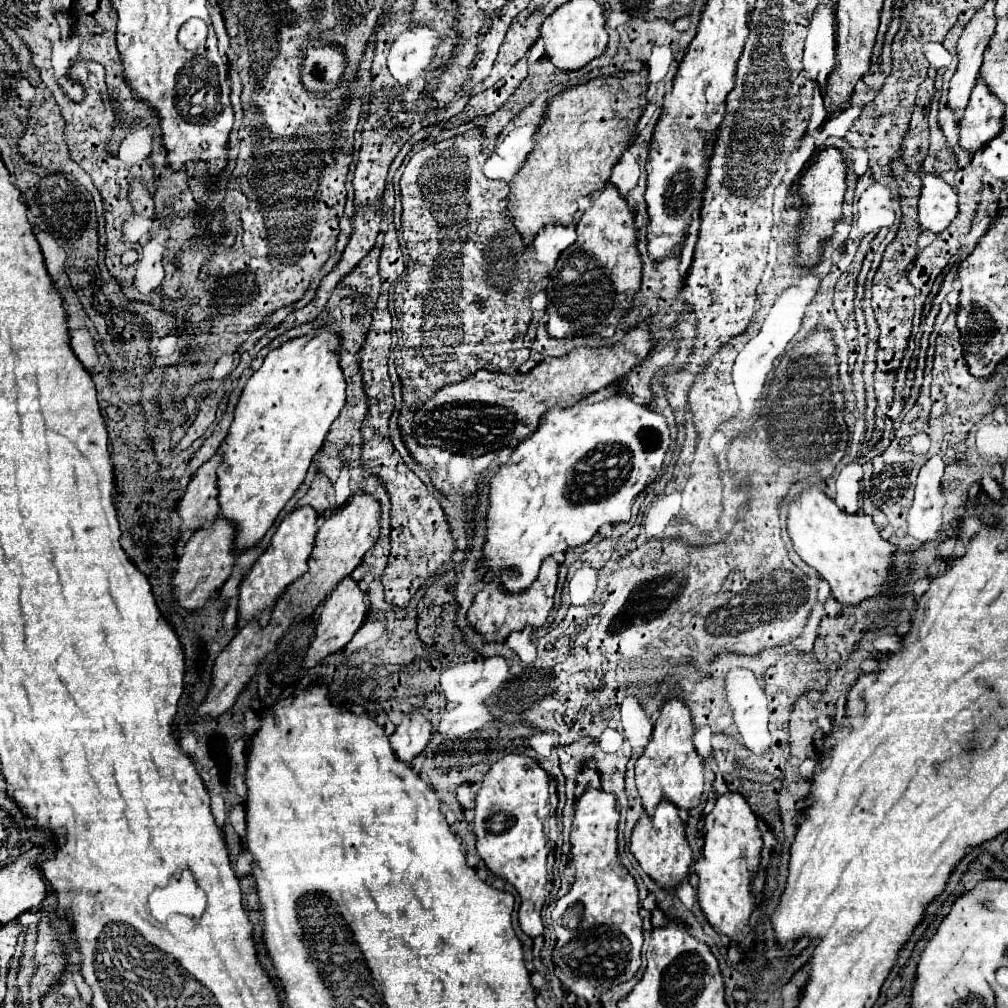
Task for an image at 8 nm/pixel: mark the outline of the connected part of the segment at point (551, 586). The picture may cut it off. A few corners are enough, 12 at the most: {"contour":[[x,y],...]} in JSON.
{"contour":[[542,562],[522,594],[498,574],[476,594],[468,620],[486,642],[542,626],[554,606],[558,562]]}

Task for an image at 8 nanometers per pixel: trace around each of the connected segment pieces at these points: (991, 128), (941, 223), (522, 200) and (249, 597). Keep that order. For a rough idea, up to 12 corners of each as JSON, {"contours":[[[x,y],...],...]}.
{"contours":[[[976,80],[960,146],[970,154],[1000,134],[1002,102]],[[922,174],[918,224],[940,234],[958,214],[956,192]],[[648,68],[550,98],[510,182],[526,244],[606,188]],[[312,506],[290,512],[240,584],[238,616],[262,626],[308,570]]]}

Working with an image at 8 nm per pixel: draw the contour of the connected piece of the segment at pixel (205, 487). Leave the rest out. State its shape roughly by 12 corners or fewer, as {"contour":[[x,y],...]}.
{"contour":[[222,454],[202,464],[188,484],[178,514],[180,534],[210,526],[218,506]]}

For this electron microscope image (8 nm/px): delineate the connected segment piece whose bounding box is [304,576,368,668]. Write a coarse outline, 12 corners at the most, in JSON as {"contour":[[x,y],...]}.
{"contour":[[346,576],[326,600],[304,666],[344,648],[368,614]]}

